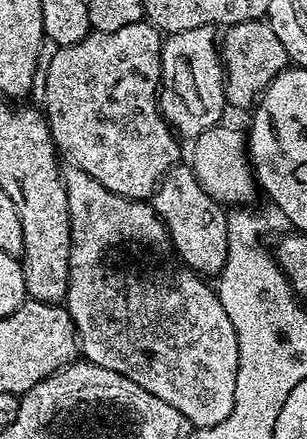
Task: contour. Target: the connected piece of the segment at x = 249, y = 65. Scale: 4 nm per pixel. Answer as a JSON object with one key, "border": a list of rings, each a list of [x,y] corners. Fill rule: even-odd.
{"border":[[[264,19],[233,23],[225,31],[228,32],[222,35],[222,58],[226,72],[224,97],[227,106],[255,108],[264,91],[290,66],[286,45],[278,41],[278,33],[274,33]]]}

